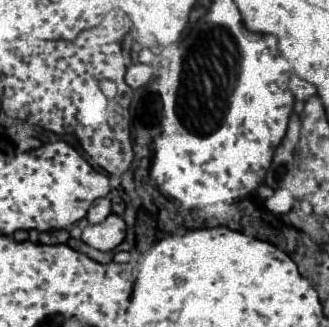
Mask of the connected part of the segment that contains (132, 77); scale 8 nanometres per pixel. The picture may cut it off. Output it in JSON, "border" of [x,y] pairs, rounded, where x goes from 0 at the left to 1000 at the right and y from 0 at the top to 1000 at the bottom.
{"border":[[[413,193],[413,199],[389,205],[389,217],[383,217],[383,254],[401,272],[419,272],[419,266],[444,260],[456,235],[462,235],[462,205],[438,199],[438,193]]]}

